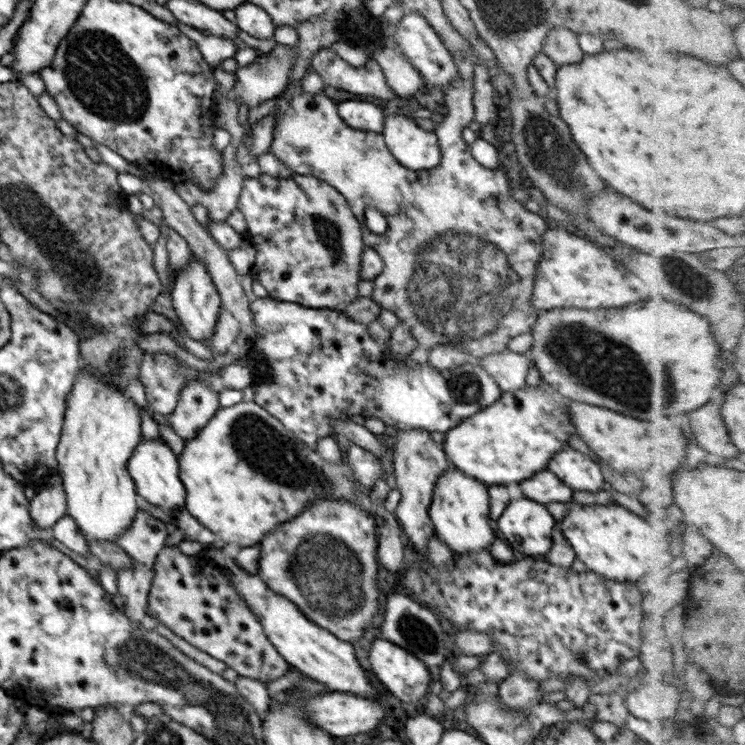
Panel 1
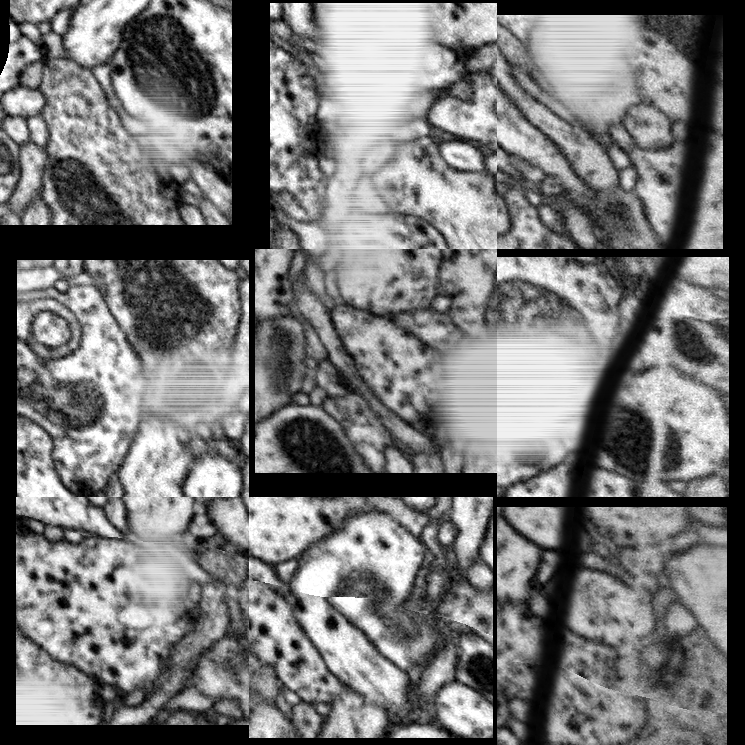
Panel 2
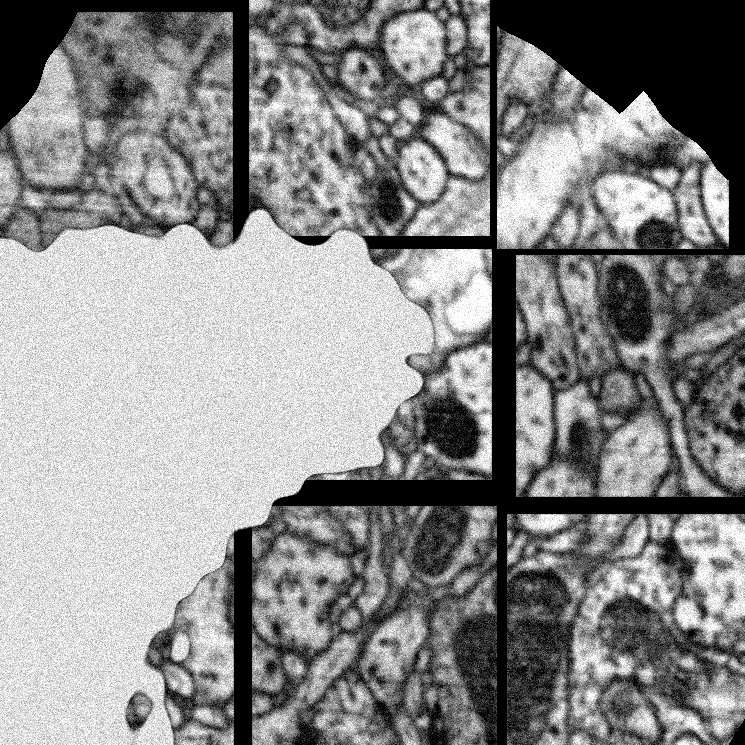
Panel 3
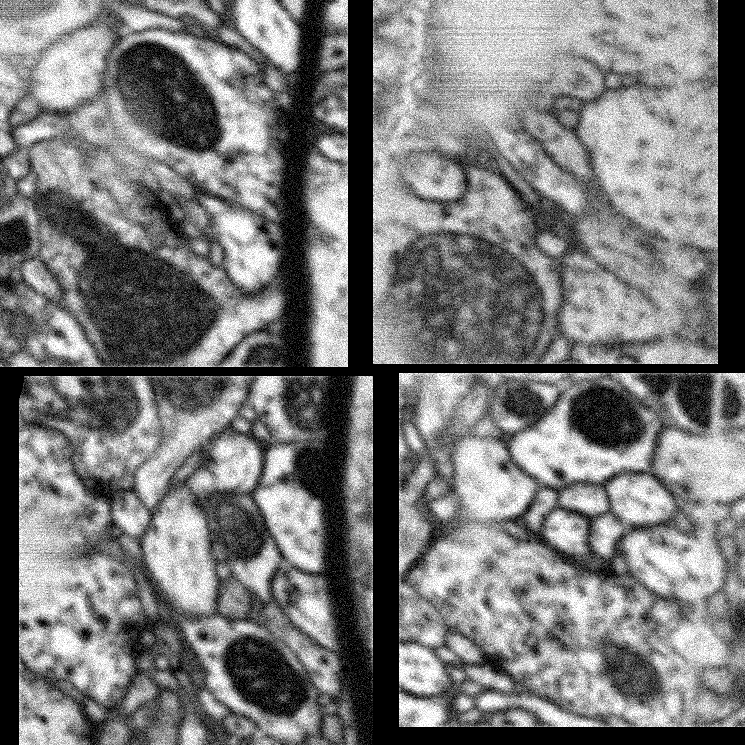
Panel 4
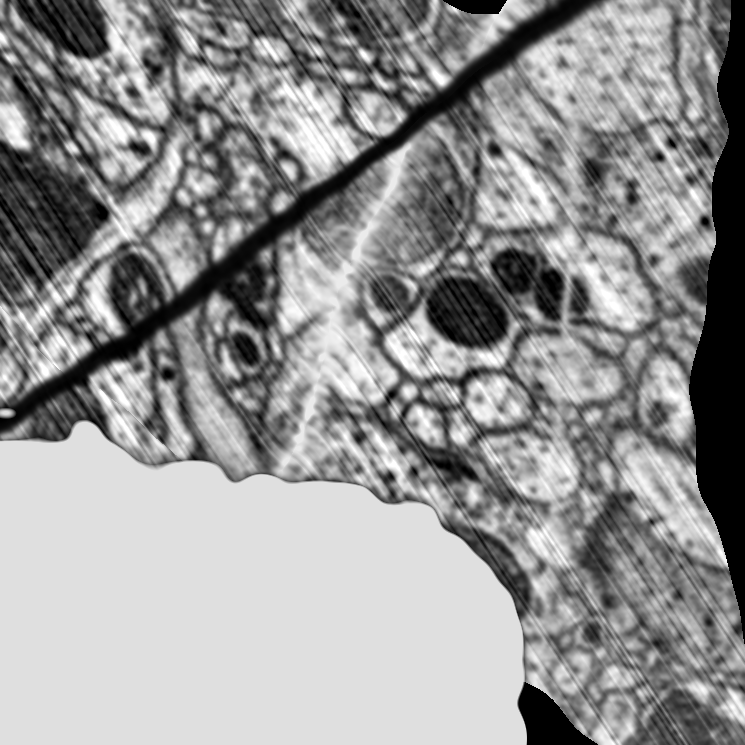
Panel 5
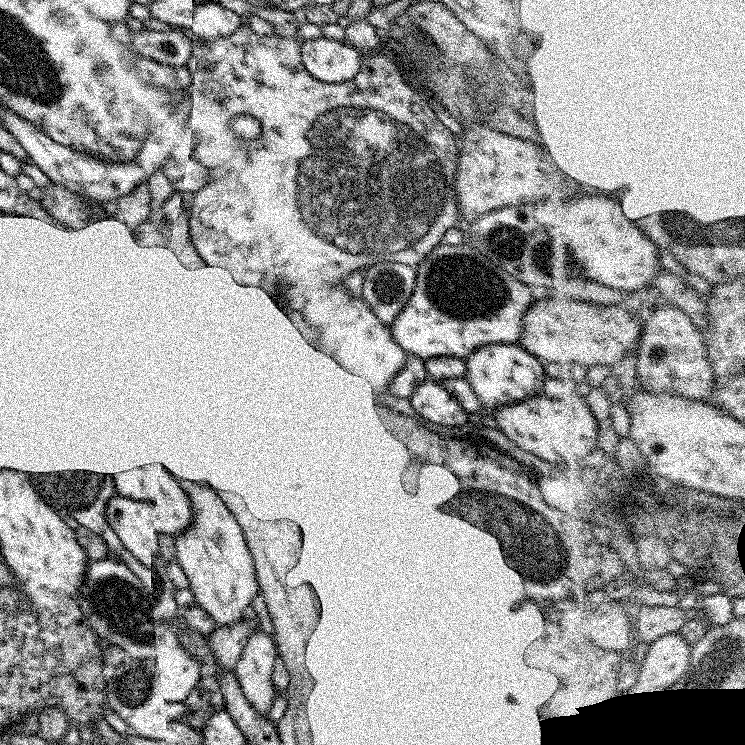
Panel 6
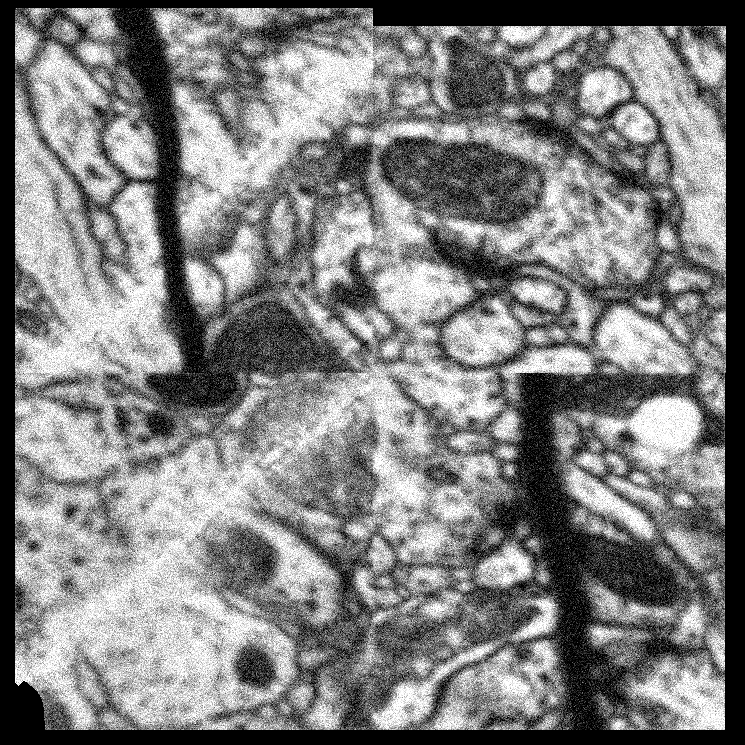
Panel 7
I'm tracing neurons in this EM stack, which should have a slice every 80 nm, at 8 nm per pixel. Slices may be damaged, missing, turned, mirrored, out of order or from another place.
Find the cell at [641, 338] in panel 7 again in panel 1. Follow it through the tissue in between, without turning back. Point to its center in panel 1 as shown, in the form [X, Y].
[460, 506]

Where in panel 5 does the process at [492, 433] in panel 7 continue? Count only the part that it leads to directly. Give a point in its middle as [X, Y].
[203, 186]

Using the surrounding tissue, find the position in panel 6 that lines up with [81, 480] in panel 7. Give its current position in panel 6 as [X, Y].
[597, 204]

